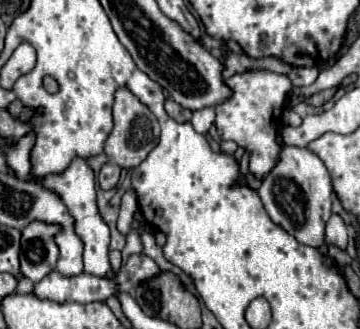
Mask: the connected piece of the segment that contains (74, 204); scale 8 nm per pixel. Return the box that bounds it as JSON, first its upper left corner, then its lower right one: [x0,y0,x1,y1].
[39,158,115,280]

